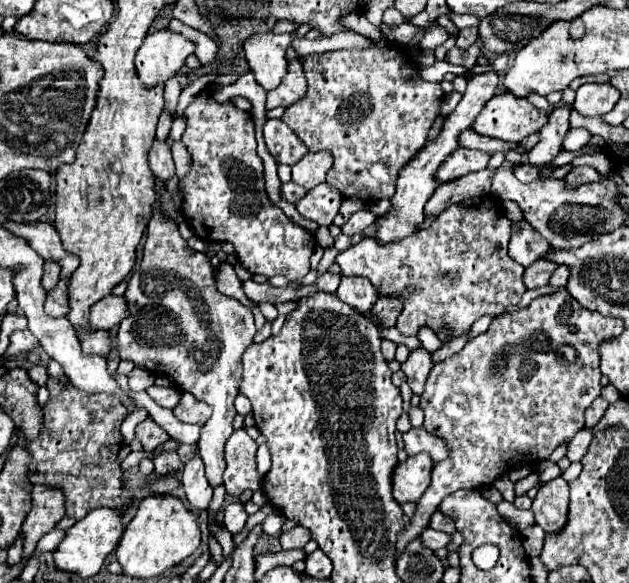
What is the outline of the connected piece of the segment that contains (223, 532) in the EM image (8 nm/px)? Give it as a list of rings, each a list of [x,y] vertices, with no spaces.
[[[210,526],[210,530],[212,530],[212,534],[216,536],[216,540],[218,540],[221,545],[222,556],[228,558],[234,550],[232,534],[230,534],[226,528],[220,528],[220,526]]]

